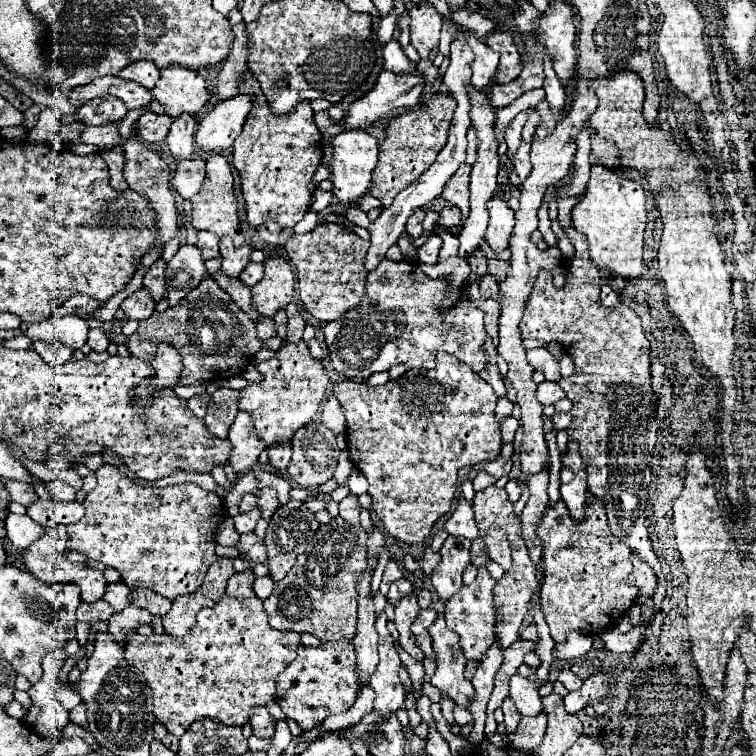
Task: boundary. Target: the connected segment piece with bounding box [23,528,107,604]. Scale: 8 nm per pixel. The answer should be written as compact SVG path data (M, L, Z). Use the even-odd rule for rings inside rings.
M45 528L45 534L43 534L39 540L35 540L33 544L27 546L23 556L25 556L25 558L23 558L25 568L27 568L35 578L39 578L39 580L43 580L43 582L49 582L49 584L77 584L77 586L81 588L81 598L83 598L83 602L89 602L89 604L103 598L105 584L107 584L105 578L103 578L103 572L93 570L93 568L89 568L89 566L85 566L85 564L71 562L65 554L57 554L57 552L53 550L53 532L51 532L51 528Z

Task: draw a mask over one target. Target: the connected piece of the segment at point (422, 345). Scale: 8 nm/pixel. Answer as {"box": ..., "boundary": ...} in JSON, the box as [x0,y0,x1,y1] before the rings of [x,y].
{"box":[323,258,489,380],"boundary":[[[385,258],[367,276],[367,292],[359,306],[323,330],[333,368],[347,378],[365,380],[375,372],[389,372],[395,364],[431,370],[435,354],[447,352],[479,374],[489,364],[483,350],[485,314],[469,300],[467,284],[449,292],[449,276],[431,280],[417,264]]]}

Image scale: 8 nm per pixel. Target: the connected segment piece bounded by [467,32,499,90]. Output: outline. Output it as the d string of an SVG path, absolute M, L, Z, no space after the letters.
M467 32L467 40L469 46L475 52L475 62L473 62L473 78L471 84L477 90L487 88L487 84L491 82L491 78L495 78L497 72L497 64L499 64L499 54L493 52L487 44L483 44L481 40L477 40L477 36L473 32Z

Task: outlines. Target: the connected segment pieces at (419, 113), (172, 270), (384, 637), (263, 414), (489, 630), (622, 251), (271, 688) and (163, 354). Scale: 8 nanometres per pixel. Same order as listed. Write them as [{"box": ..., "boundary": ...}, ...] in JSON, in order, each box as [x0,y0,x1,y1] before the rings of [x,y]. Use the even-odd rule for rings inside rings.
[{"box":[369,94,455,206],"boundary":[[[431,94],[427,96],[419,110],[409,110],[407,114],[401,114],[391,120],[393,126],[385,126],[385,140],[379,146],[379,162],[373,170],[373,188],[369,192],[381,200],[381,206],[391,206],[393,198],[407,188],[411,182],[419,178],[437,158],[439,150],[443,148],[443,142],[447,142],[451,118],[455,112],[455,100],[449,94]]]},{"box":[165,244,207,306],"boundary":[[[183,244],[165,268],[165,288],[169,306],[177,306],[207,276],[205,262],[197,246]]]},{"box":[369,612,405,718],"boundary":[[[385,612],[377,616],[375,620],[375,628],[379,634],[379,656],[381,662],[377,666],[377,672],[371,676],[369,686],[375,692],[375,712],[381,718],[389,718],[391,714],[395,714],[399,708],[405,708],[405,688],[399,680],[399,654],[395,650],[393,638],[387,630],[387,618]]]},{"box":[239,340,329,446],"boundary":[[[303,340],[297,344],[283,344],[283,348],[275,352],[271,360],[259,362],[257,366],[265,378],[261,384],[249,384],[245,390],[241,390],[239,410],[253,416],[255,432],[267,446],[291,440],[295,430],[305,426],[317,414],[329,388],[329,376],[325,374],[323,364],[309,354]]]},{"box":[445,568,497,662],"boundary":[[[479,568],[479,574],[473,584],[463,586],[445,606],[447,626],[459,634],[459,648],[463,650],[467,660],[481,662],[485,660],[487,650],[497,640],[495,638],[495,604],[493,604],[493,586],[495,580],[489,576],[485,568]]]},{"box":[571,164,647,278],"boundary":[[[595,164],[583,200],[573,208],[571,226],[589,240],[591,264],[611,276],[641,278],[643,272],[643,232],[647,224],[645,190],[641,184],[619,178],[613,170]]]},{"box":[125,568,299,736],"boundary":[[[247,568],[245,572],[237,572],[229,584],[227,584],[227,590],[225,590],[225,596],[213,606],[213,608],[203,608],[199,614],[197,614],[197,624],[189,630],[189,634],[185,634],[183,638],[175,638],[175,636],[167,636],[167,634],[151,634],[151,636],[141,636],[141,634],[133,634],[127,644],[125,644],[125,660],[129,662],[129,666],[137,668],[143,672],[147,684],[151,686],[151,692],[153,692],[153,714],[155,714],[155,720],[159,724],[163,724],[173,736],[181,736],[191,722],[197,722],[197,720],[215,720],[223,726],[245,726],[249,722],[249,708],[253,706],[265,706],[269,704],[273,698],[275,698],[275,682],[277,682],[277,676],[295,660],[297,656],[297,646],[299,646],[299,634],[297,632],[281,632],[281,630],[275,630],[269,626],[267,622],[267,614],[261,606],[261,600],[253,594],[253,570]]]},{"box":[135,344,181,408],"boundary":[[[159,344],[157,346],[157,356],[151,360],[151,364],[153,364],[157,374],[153,378],[147,378],[147,382],[143,382],[143,386],[139,386],[137,398],[135,398],[135,408],[145,408],[147,402],[151,402],[151,394],[155,390],[173,388],[179,382],[181,358],[179,358],[175,348]]]}]

